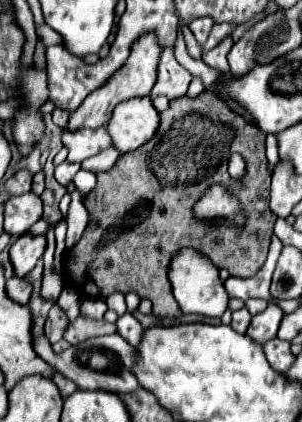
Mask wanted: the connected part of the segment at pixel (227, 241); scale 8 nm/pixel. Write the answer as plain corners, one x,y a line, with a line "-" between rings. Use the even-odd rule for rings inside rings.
203,92
195,98
183,96
169,102
169,108
159,114
159,130
153,134
151,140
147,140
143,146
139,146
133,152
127,152
119,156
115,166
107,172
97,174
97,186
91,190
87,198
87,208
95,214
99,220
109,220
109,228
103,226
87,226
81,242
67,254
67,266
65,276
69,278
71,286
77,292
83,292
85,298
107,298
113,292
137,292
141,298
149,298
153,302
153,314
155,316
181,316
181,310
171,294
171,282
167,282
167,266
175,252
181,248
193,248
201,250
201,254
209,256
211,262
217,268
227,268
229,274
239,278
251,278
259,272
259,268
267,260
273,226
277,216
269,210
269,184
271,176
267,170
267,158
265,158
265,134
247,122
243,116
231,112
213,92
-
229,154
243,154
243,160
247,164
245,176
241,180
235,180
235,192
237,196
249,196
249,218
247,226
243,230
221,230
219,234
209,232
205,234
203,226
193,224
193,204
201,198
201,194
213,184
231,184
227,174
227,162

